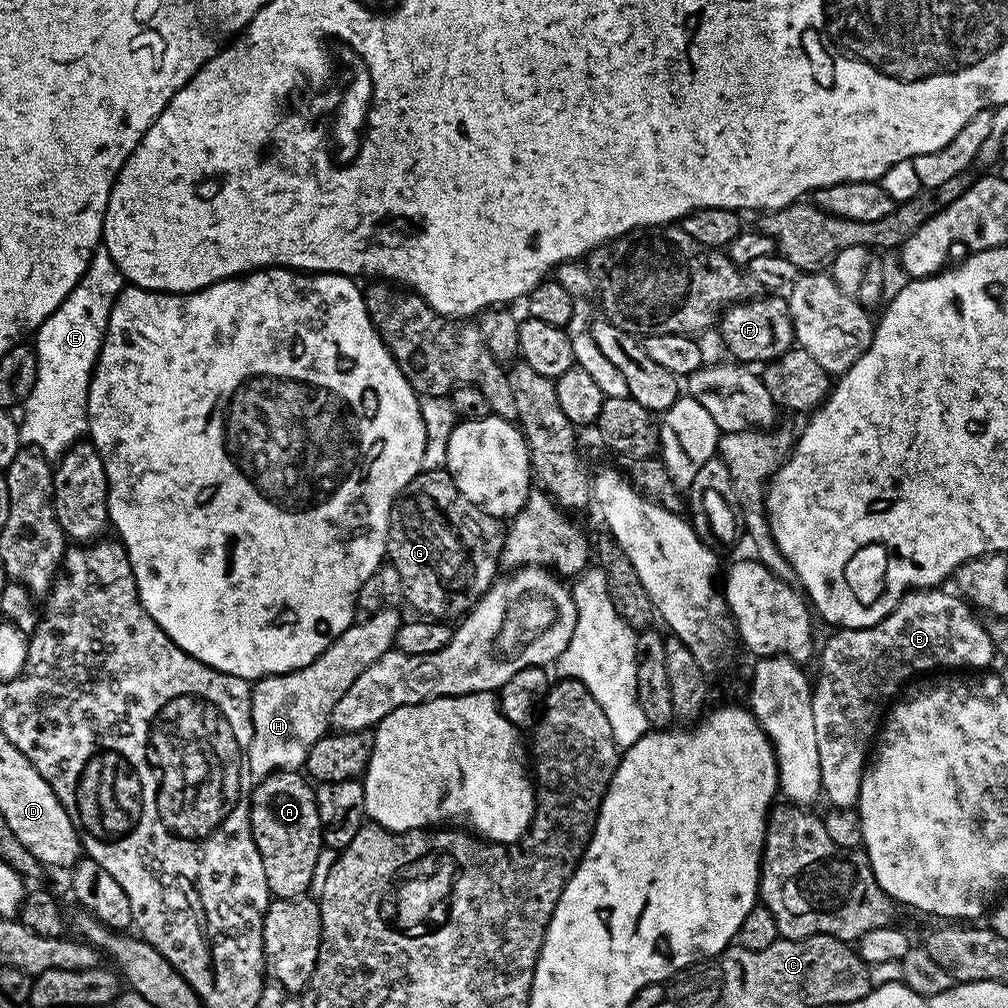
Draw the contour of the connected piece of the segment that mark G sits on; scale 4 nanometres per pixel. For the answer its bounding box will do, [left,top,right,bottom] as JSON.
[387,468,505,618]

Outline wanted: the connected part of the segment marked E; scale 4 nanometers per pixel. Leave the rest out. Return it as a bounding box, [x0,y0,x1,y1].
[16,246,125,460]

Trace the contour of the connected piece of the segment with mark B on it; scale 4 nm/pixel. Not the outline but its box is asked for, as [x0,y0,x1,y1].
[812,590,997,808]

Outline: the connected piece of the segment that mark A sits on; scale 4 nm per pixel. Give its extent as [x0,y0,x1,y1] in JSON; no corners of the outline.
[248,771,322,900]

